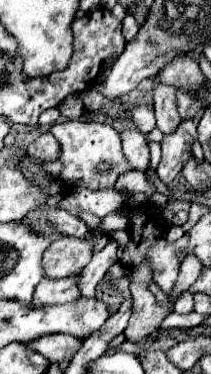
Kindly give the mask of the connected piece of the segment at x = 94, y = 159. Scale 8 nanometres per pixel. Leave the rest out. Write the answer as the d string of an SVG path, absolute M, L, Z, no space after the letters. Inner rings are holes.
M65 121L53 125L53 135L61 143L61 161L63 161L63 171L61 177L67 181L81 179L87 189L103 189L111 187L117 181L119 173L129 171L129 163L125 161L121 153L121 137L119 133L107 125L107 123L95 123L95 121ZM101 163L107 163L107 171L99 171L97 167Z

